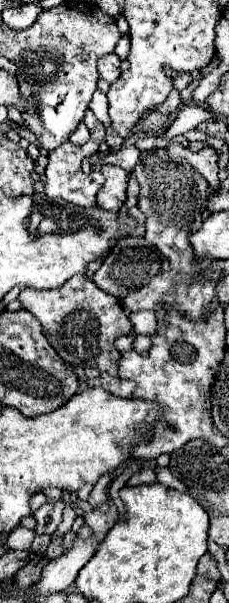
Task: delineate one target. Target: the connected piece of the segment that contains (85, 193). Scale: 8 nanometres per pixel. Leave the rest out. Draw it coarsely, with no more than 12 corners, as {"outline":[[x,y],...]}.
{"outline":[[106,136],[66,142],[48,154],[44,194],[76,206],[96,206],[98,184],[80,162]]}

